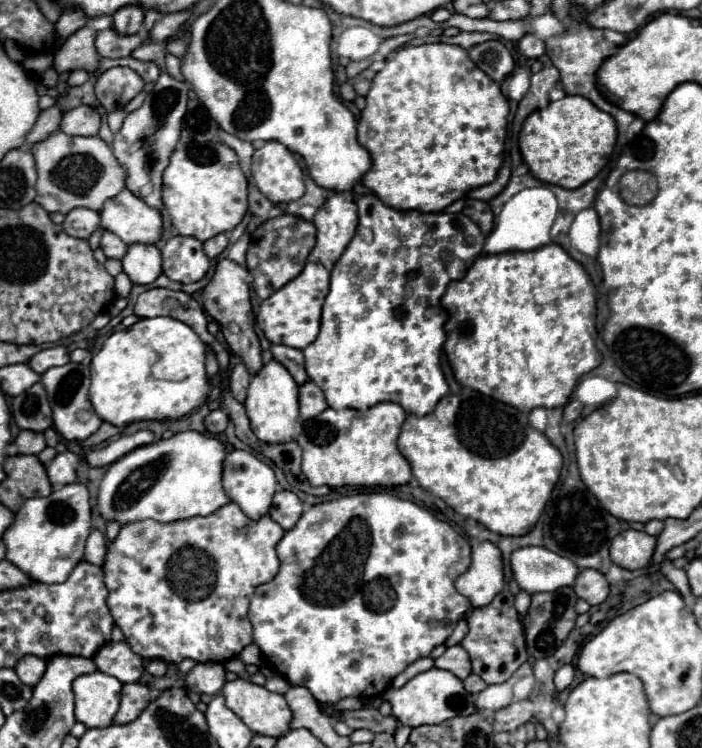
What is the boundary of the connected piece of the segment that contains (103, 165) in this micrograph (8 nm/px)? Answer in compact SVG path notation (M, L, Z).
M61 131L53 133L49 139L35 143L31 153L37 161L37 197L35 201L45 211L69 213L75 207L87 207L101 211L103 203L125 189L125 173L117 163L111 147L99 137L71 137Z

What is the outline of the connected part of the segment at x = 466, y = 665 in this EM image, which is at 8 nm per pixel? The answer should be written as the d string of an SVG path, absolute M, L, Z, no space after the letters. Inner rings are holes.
M461 645L447 647L447 651L439 659L435 659L435 667L451 671L459 679L465 679L471 673L469 655L467 655L467 651Z

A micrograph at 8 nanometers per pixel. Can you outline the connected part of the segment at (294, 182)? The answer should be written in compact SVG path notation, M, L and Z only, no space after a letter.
M267 141L255 151L251 171L257 189L273 203L297 201L305 193L301 167L293 153L277 141Z

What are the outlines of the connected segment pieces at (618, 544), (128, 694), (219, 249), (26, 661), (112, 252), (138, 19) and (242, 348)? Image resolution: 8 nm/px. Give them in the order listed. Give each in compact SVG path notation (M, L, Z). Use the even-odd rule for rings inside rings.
M627 529L619 533L611 543L611 561L623 569L637 571L649 565L657 539L645 531Z
M129 683L123 685L121 691L121 707L115 715L115 723L129 723L133 719L139 717L139 713L149 705L151 697L149 697L149 687L141 685L141 683Z
M221 233L221 235L205 241L205 243L203 243L203 249L205 249L205 253L207 253L209 259L215 259L219 253L223 253L223 249L225 249L227 245L229 245L229 239L227 239L227 235Z
M27 655L23 657L17 667L15 667L15 673L19 675L19 679L29 685L29 687L35 687L39 683L39 679L43 677L45 673L45 661L35 657L35 655Z
M103 231L103 235L101 235L101 249L103 249L103 253L105 253L107 257L111 257L111 259L123 259L123 255L125 255L125 251L127 251L127 245L125 245L125 249L123 249L123 241L121 241L115 233Z
M129 5L119 9L113 15L113 27L119 31L119 35L135 35L143 25L143 9L137 5Z
M229 259L219 261L211 281L203 289L201 299L203 299L205 311L219 323L221 333L223 333L227 345L231 347L231 351L237 357L241 357L241 361L245 363L249 373L255 375L263 367L263 351L261 351L259 337L255 333L255 315L253 315L251 301L249 301L249 285L243 281L245 275L247 275L245 267L241 267Z

